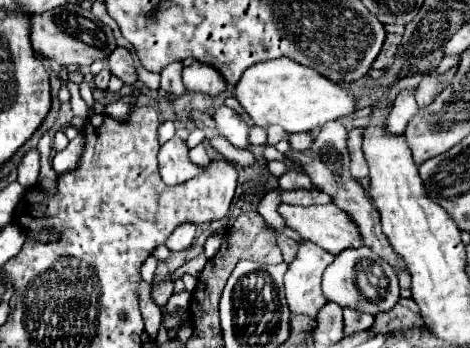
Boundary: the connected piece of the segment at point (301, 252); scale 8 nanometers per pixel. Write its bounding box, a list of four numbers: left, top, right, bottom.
[285,240,334,316]

